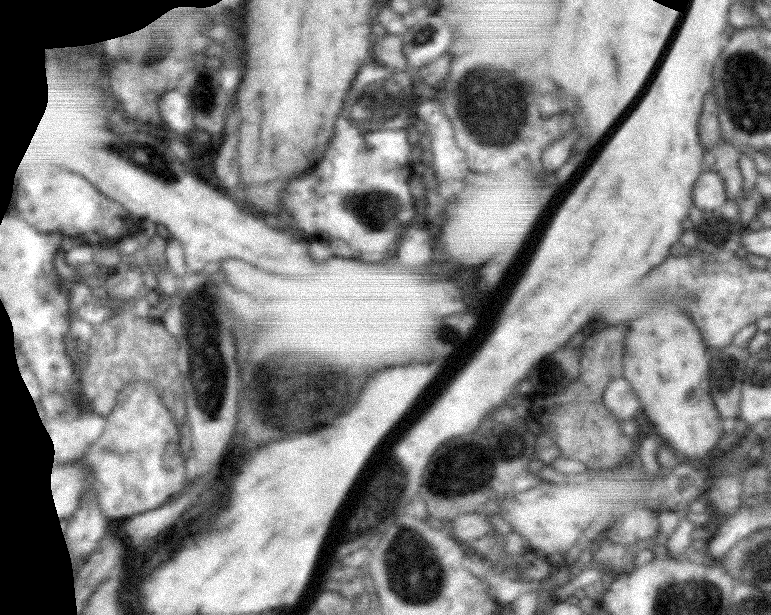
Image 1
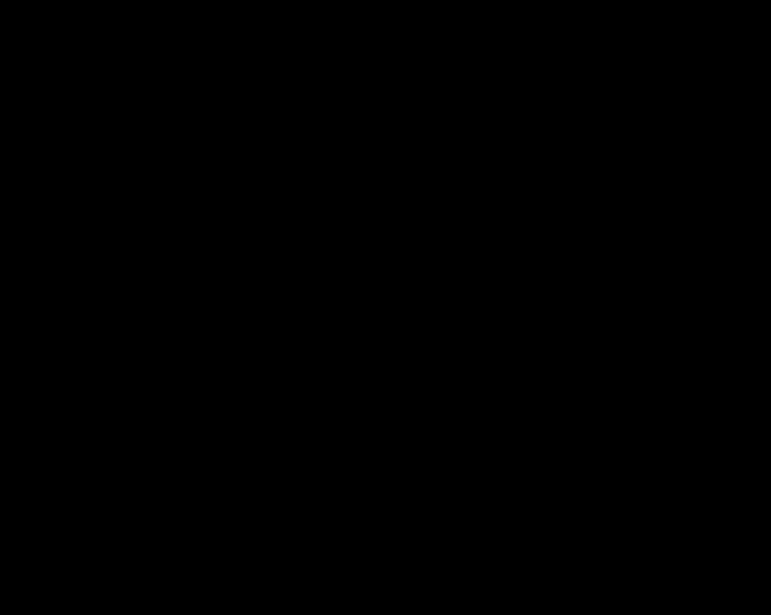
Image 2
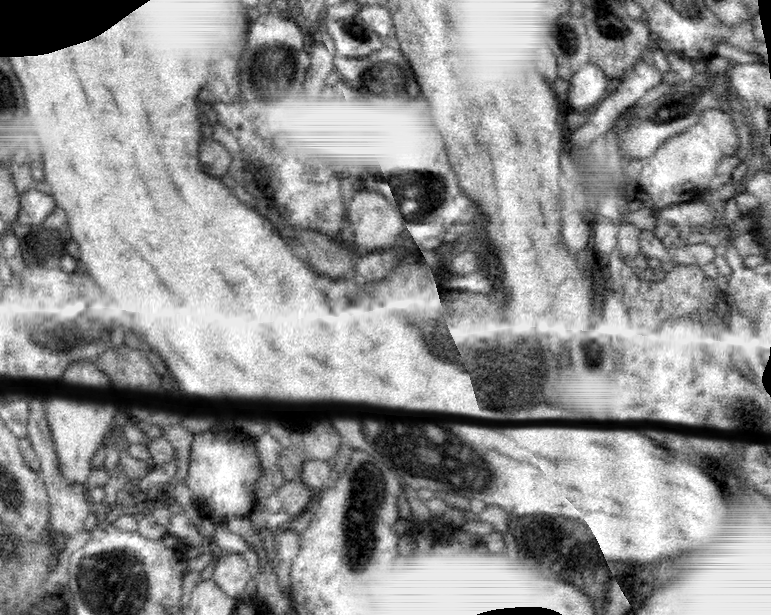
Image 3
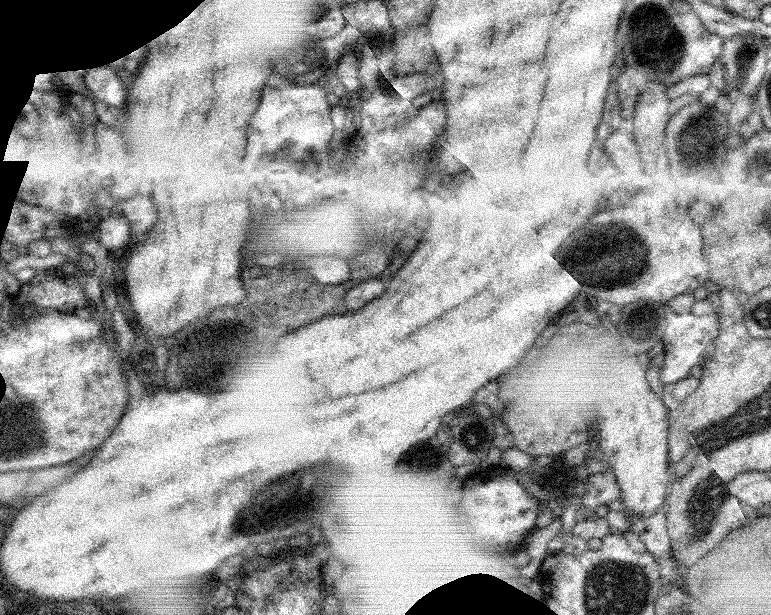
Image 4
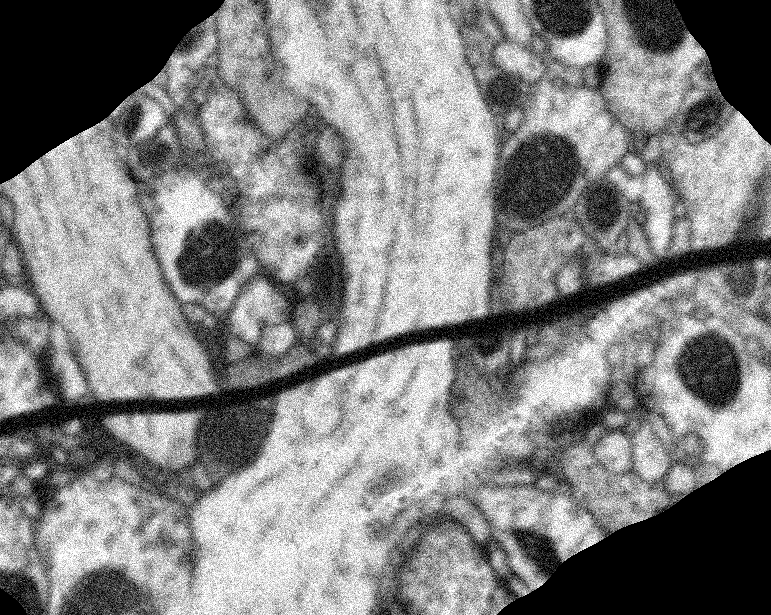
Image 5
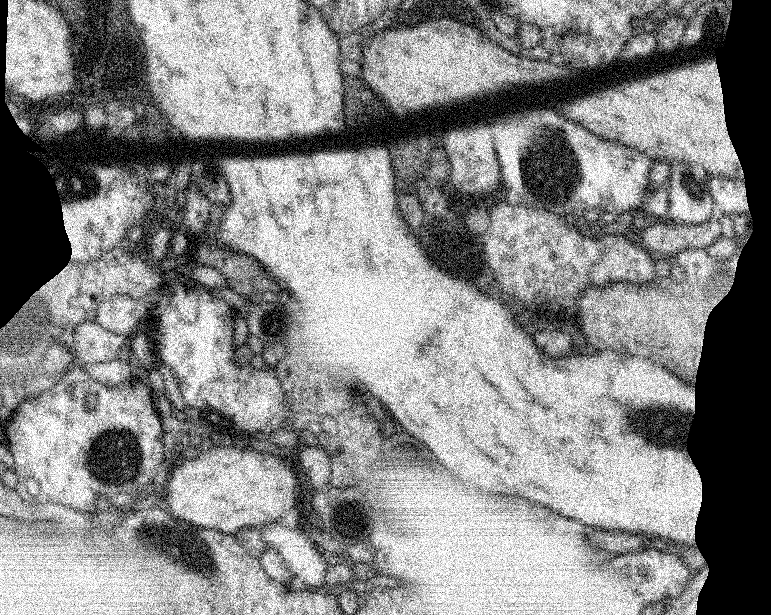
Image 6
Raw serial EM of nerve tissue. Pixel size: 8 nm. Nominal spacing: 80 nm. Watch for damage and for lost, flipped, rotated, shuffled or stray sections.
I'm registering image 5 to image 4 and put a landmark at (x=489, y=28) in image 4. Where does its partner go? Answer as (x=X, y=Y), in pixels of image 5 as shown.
(x=326, y=34)

